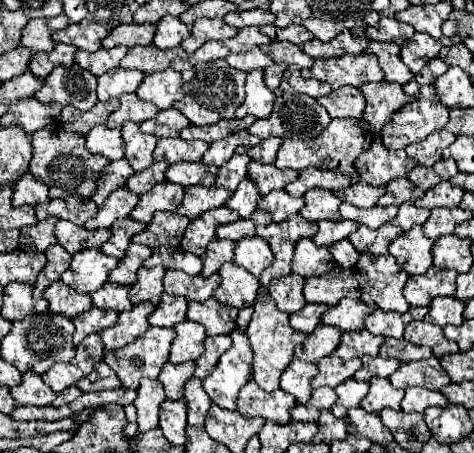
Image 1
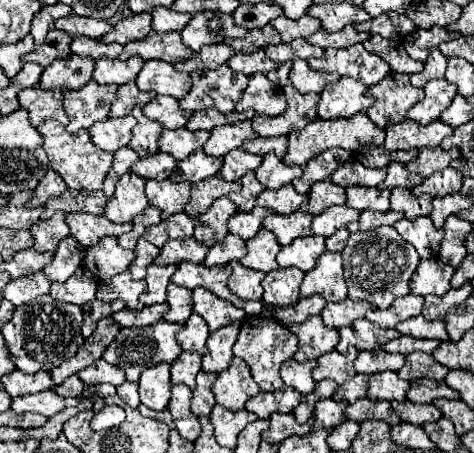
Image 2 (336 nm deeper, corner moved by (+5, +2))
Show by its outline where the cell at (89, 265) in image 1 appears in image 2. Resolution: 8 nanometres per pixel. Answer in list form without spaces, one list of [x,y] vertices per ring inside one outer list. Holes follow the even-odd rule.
[[[112,236],[102,238],[100,244],[88,248],[84,258],[84,268],[92,270],[98,280],[108,280],[120,272],[126,272],[132,260],[136,258],[134,250],[126,250]]]

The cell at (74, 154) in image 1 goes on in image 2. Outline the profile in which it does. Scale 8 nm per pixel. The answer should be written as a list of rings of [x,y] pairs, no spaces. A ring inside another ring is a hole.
[[[46,120],[38,126],[38,132],[44,136],[44,150],[50,158],[50,166],[62,176],[62,180],[72,190],[102,190],[102,182],[112,168],[112,154],[96,148],[90,140],[88,130],[78,130],[76,134],[68,134],[60,122]]]

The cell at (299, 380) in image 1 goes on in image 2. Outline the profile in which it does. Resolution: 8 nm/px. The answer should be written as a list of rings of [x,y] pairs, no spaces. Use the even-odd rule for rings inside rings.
[[[286,360],[282,364],[282,380],[286,386],[298,390],[300,394],[310,394],[314,390],[314,380],[312,380],[312,370],[316,368],[316,360],[308,360],[308,362],[296,362]]]

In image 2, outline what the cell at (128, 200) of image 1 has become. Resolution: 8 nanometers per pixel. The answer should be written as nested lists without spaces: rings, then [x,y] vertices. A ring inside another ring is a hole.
[[[126,172],[116,184],[116,192],[108,202],[104,216],[110,222],[122,224],[122,222],[130,222],[134,216],[144,212],[144,208],[148,206],[144,184],[146,184],[144,178],[136,176],[134,172]]]

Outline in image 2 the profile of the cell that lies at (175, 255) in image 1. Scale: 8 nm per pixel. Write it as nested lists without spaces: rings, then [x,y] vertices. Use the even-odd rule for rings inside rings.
[[[188,238],[188,240],[170,240],[160,256],[154,260],[156,264],[160,266],[166,266],[166,264],[180,264],[180,262],[194,262],[194,264],[200,264],[204,260],[204,256],[208,254],[208,248],[200,242],[196,242],[194,238]]]

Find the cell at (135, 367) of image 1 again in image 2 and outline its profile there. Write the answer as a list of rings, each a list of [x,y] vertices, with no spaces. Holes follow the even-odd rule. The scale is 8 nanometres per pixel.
[[[166,320],[154,322],[152,326],[146,326],[146,328],[122,328],[102,358],[106,362],[122,368],[126,372],[126,380],[138,382],[142,370],[156,366],[160,362],[174,362],[182,354],[182,348],[176,342],[176,332],[180,328],[182,328],[182,324],[172,324]]]

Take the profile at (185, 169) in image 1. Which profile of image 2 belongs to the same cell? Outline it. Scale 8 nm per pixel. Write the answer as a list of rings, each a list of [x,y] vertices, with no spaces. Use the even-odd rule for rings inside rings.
[[[196,150],[186,160],[178,162],[176,170],[182,172],[184,180],[200,182],[208,176],[216,176],[220,166],[222,166],[222,158],[212,158],[212,156],[206,156],[202,150]]]

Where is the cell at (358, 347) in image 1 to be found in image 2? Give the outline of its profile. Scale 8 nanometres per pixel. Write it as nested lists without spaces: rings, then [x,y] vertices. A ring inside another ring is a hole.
[[[358,320],[354,326],[340,328],[340,342],[336,346],[338,352],[346,352],[348,346],[356,346],[358,350],[378,350],[386,342],[398,338],[400,332],[392,328],[380,328],[368,320]]]

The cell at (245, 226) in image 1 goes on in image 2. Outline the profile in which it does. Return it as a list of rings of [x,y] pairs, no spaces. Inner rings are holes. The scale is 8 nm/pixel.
[[[254,206],[252,212],[236,212],[228,222],[230,234],[240,236],[242,240],[250,240],[262,228],[262,220],[270,214],[272,214],[272,210],[260,208],[260,206]]]

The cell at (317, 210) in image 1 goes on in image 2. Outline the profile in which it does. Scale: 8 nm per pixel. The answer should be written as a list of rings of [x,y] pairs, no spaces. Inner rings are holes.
[[[322,180],[312,186],[312,190],[308,192],[308,202],[302,206],[302,210],[316,216],[334,204],[346,204],[344,188],[336,186],[332,180]]]

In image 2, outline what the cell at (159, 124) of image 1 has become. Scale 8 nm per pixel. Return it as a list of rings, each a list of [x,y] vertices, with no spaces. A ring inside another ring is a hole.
[[[156,96],[144,106],[144,114],[160,122],[164,128],[184,128],[188,118],[192,116],[192,112],[182,110],[178,100],[172,96]]]

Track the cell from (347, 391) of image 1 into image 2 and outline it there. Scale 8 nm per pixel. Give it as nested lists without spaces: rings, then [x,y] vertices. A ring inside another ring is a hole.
[[[356,374],[352,380],[338,386],[338,390],[334,394],[334,400],[338,400],[338,402],[348,400],[352,404],[358,398],[364,398],[366,392],[368,392],[368,380],[370,380],[368,374]]]

